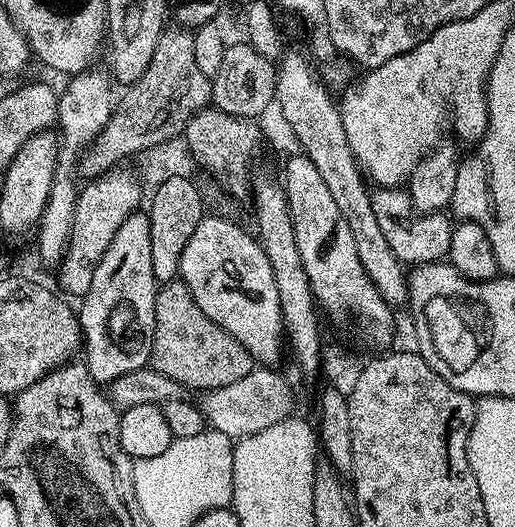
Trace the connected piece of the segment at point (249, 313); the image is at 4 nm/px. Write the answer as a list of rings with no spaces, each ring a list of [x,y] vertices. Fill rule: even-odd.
[[[207,214],[196,225],[196,233],[188,237],[188,245],[184,245],[184,253],[180,257],[179,276],[188,285],[196,305],[209,319],[216,321],[254,359],[255,364],[271,369],[279,366],[284,351],[284,328],[280,313],[280,293],[276,293],[276,277],[272,277],[272,265],[268,265],[268,257],[258,244],[257,238],[250,235],[238,223],[230,219],[221,219],[218,215]]]

